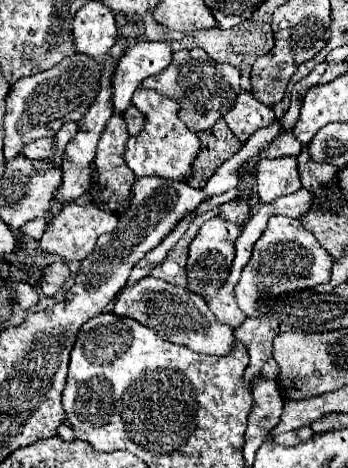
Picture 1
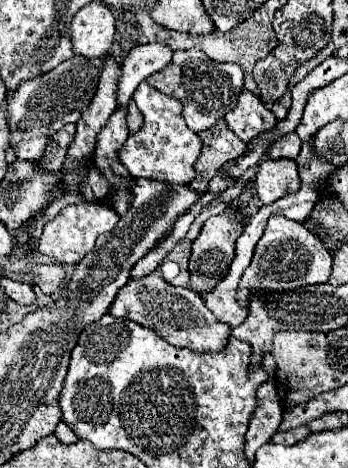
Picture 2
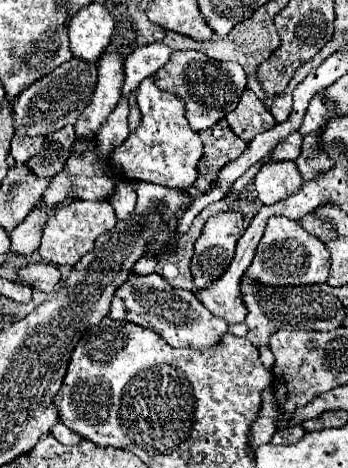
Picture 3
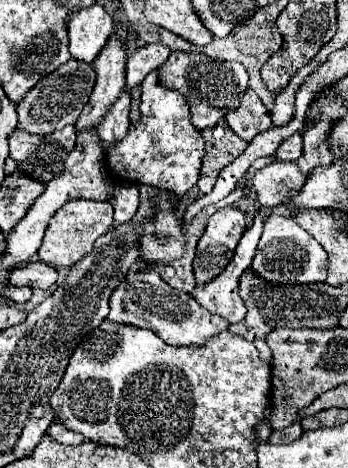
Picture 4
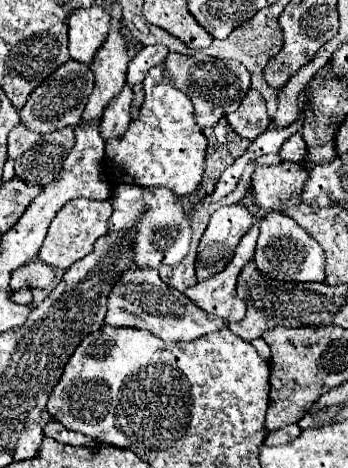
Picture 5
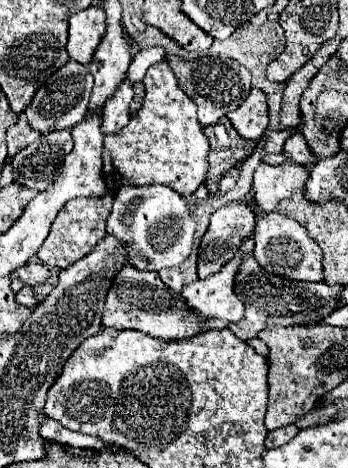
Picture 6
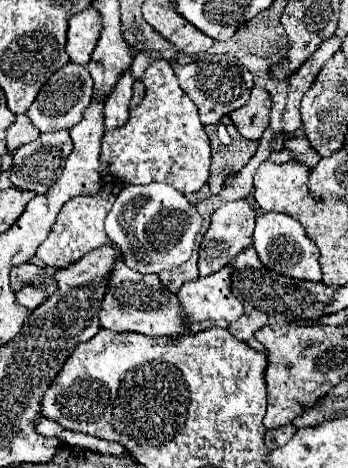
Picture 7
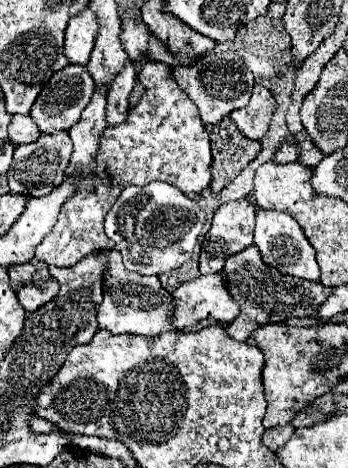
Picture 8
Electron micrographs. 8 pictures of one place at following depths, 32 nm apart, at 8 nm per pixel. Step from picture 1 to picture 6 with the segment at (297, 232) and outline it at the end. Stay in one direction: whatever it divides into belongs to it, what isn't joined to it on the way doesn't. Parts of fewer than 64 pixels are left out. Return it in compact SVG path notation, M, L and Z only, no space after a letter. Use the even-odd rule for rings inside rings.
M268 212L256 220L254 254L266 272L292 278L292 280L306 280L306 282L320 282L324 278L322 276L322 250L318 248L314 240L310 240L308 232L296 220L284 214Z

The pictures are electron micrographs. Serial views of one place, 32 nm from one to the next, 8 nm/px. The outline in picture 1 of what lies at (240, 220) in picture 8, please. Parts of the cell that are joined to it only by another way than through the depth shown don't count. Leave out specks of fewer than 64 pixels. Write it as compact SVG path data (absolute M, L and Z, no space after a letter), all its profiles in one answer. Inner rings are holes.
M214 216L214 218L204 222L198 236L190 244L190 256L188 256L188 266L186 266L188 290L200 294L202 298L216 294L216 290L222 286L222 282L228 276L228 268L232 266L234 242L240 236L240 232L242 232L242 226L232 224L220 216Z

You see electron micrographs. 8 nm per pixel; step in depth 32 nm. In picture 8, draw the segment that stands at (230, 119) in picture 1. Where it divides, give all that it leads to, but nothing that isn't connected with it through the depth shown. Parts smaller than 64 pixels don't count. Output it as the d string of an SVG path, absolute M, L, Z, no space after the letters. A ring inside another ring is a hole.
M260 84L254 86L252 90L252 98L250 98L250 104L246 108L240 108L236 112L232 112L232 120L236 122L238 130L250 138L250 140L262 140L268 126L270 126L270 120L272 120L272 114L276 110L276 100L272 96L272 92Z

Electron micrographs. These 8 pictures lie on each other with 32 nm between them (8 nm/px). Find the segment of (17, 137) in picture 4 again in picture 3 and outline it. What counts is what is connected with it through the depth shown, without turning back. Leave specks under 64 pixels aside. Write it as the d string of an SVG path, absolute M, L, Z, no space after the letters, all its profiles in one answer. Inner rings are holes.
M12 136L12 142L10 142L10 154L16 162L26 162L28 158L36 156L42 148L42 138L36 136L36 138L30 138L30 136Z

